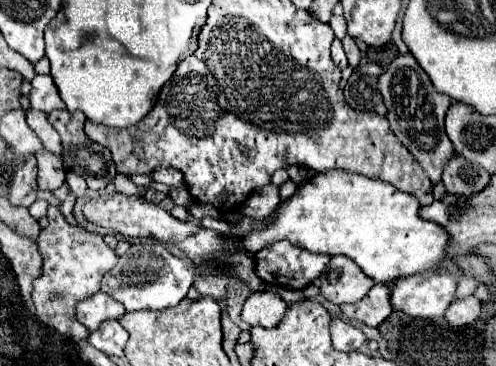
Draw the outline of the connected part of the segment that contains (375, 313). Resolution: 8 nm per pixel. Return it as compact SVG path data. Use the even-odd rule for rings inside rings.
M374 284L372 290L360 302L356 302L356 304L344 304L342 312L344 312L346 318L360 320L360 322L376 328L392 312L390 288L384 286L384 284Z

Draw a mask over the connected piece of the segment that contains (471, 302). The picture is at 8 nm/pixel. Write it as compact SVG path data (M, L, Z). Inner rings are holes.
M474 296L454 300L448 310L444 312L444 318L450 326L466 326L472 324L480 316L480 300Z

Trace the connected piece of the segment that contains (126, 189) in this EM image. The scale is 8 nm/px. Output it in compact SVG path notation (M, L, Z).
M116 174L114 186L116 186L118 192L124 192L124 194L138 194L138 188L136 188L124 174Z

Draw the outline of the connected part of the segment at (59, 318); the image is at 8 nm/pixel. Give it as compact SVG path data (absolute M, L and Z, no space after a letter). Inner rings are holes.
M48 206L48 220L50 220L48 228L44 228L38 238L38 252L44 260L44 268L42 276L34 284L34 294L32 294L38 318L46 326L60 332L62 336L74 340L88 338L90 332L86 330L86 326L76 322L72 306L76 306L80 298L88 298L100 290L102 276L116 266L118 256L114 250L106 246L100 234L92 234L80 226L68 224L62 212L58 210L58 206Z

